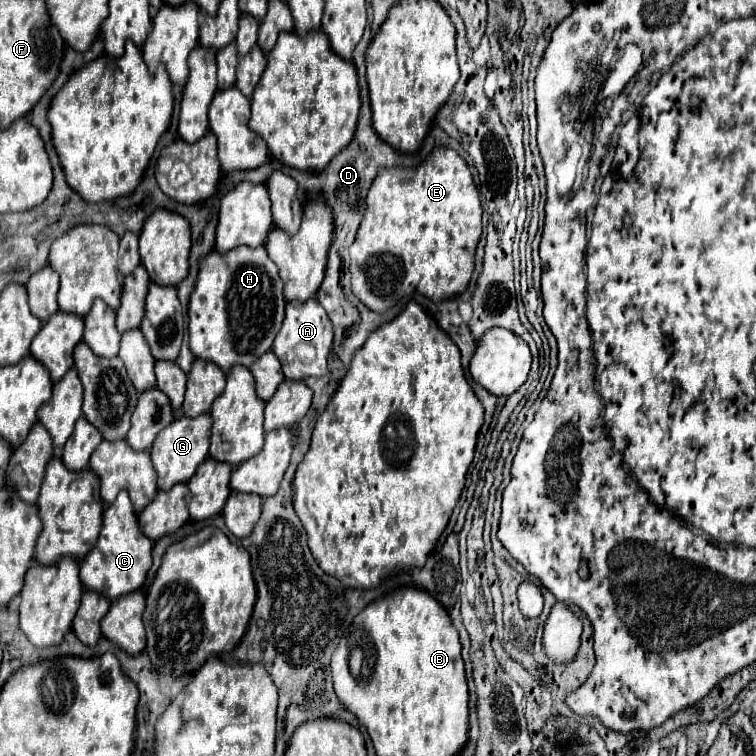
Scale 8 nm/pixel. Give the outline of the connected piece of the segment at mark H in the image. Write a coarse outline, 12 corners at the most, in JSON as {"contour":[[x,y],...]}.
{"contour":[[264,246],[200,258],[190,350],[250,368],[284,320]]}

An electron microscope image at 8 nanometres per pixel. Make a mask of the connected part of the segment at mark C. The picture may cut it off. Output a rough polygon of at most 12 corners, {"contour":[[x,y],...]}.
{"contour":[[128,492],[104,510],[80,560],[84,588],[116,600],[142,586],[154,542]]}

